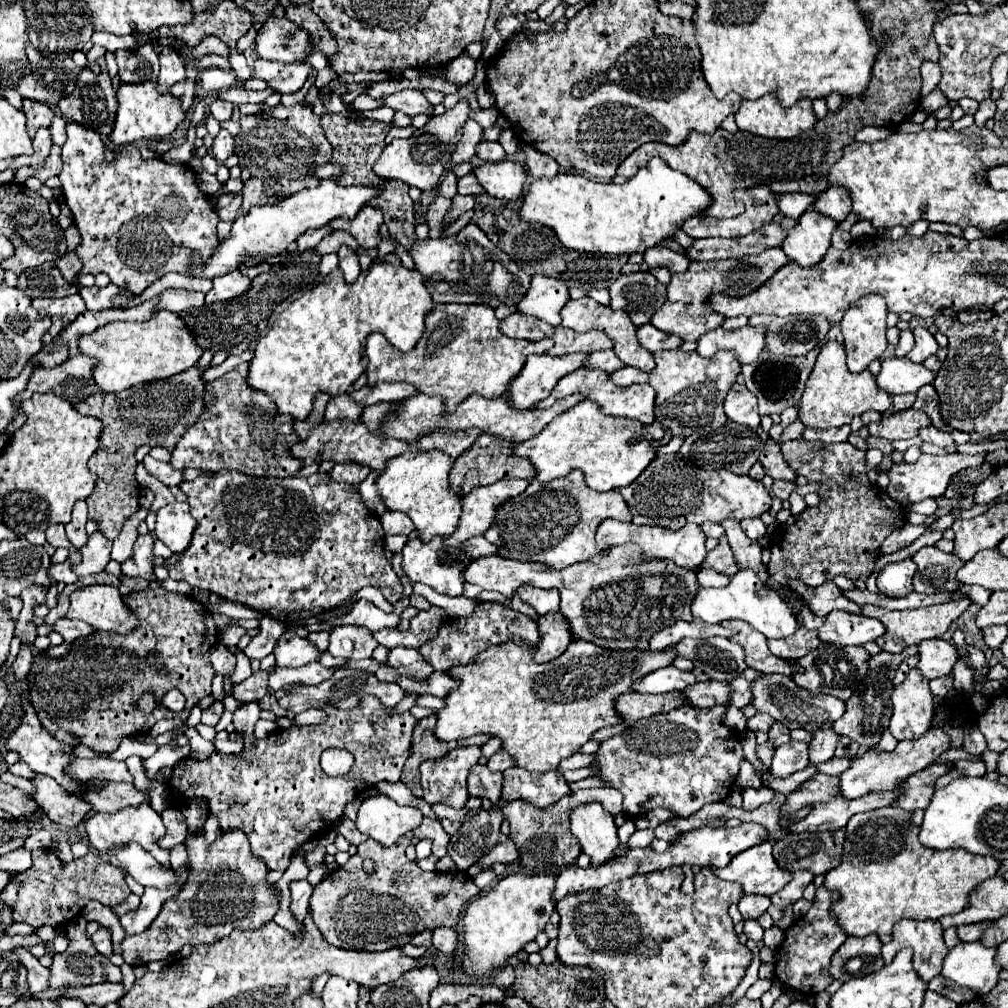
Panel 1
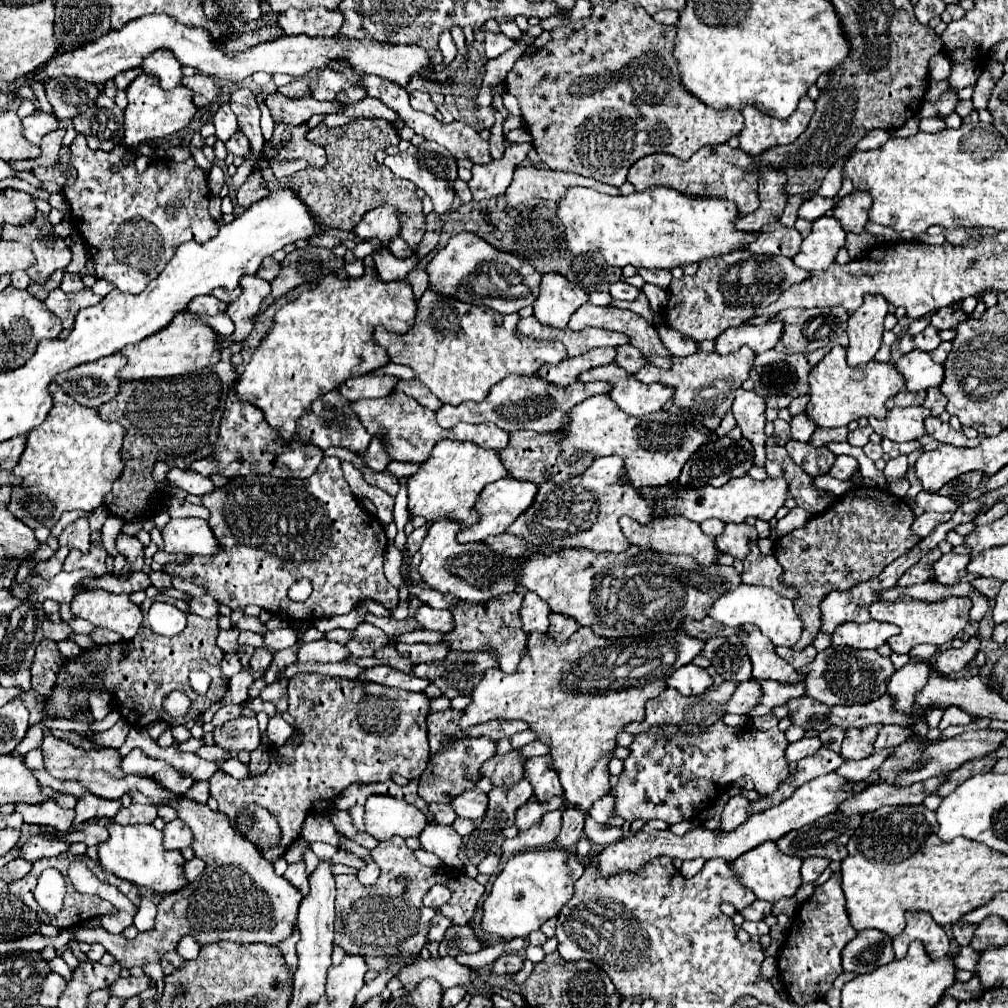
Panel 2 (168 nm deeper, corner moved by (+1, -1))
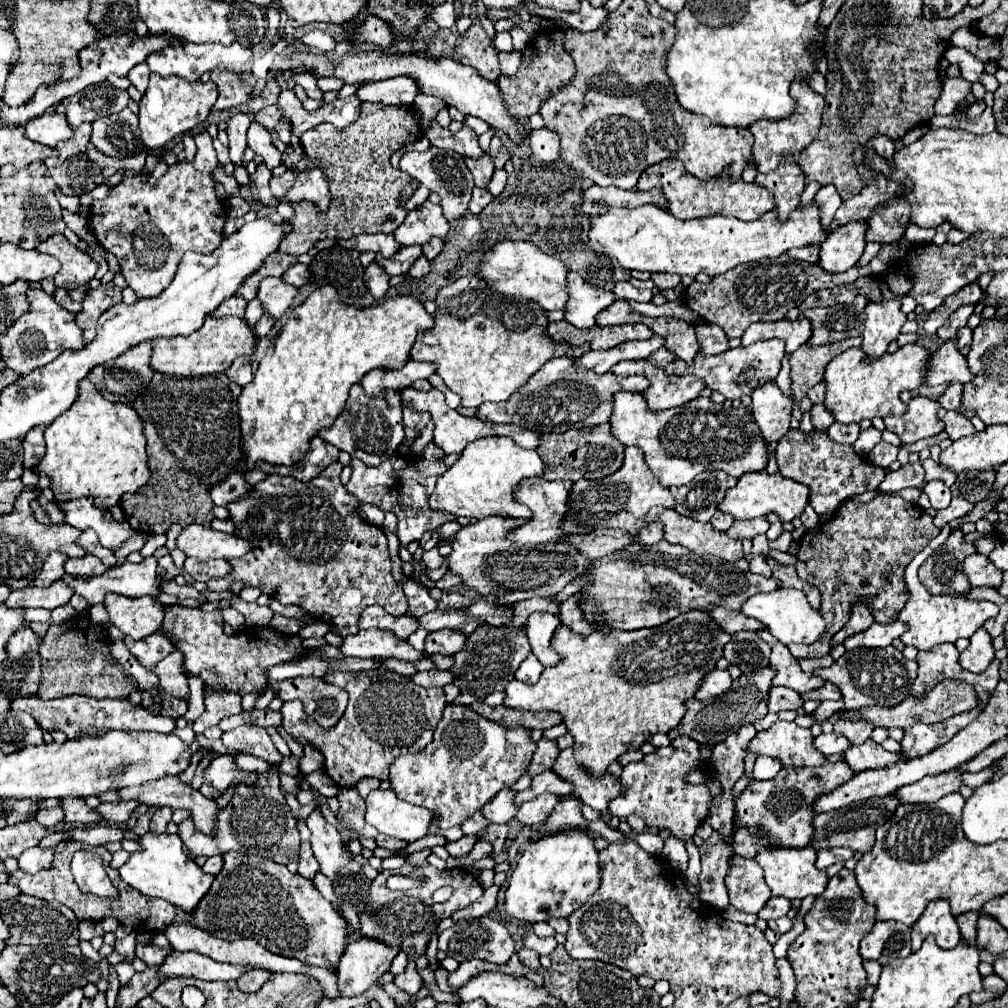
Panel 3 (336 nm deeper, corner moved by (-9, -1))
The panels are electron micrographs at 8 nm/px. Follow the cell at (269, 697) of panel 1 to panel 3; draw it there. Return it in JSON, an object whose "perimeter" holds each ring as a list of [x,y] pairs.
{"perimeter":[[[318,677],[286,679],[280,683],[278,697],[282,701],[300,699],[304,711],[324,729],[330,729],[340,721],[348,703],[348,693],[344,689]]]}

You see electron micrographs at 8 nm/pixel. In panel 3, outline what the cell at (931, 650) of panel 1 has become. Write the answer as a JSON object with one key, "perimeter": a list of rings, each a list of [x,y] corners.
{"perimeter":[[[978,629],[970,637],[970,645],[966,651],[960,653],[960,665],[972,673],[982,673],[990,661],[994,659],[994,647],[992,647],[992,637],[988,635],[986,629]]]}

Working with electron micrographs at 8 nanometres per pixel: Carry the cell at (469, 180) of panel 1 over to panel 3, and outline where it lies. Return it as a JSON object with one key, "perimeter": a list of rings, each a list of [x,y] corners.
{"perimeter":[[[500,169],[500,171],[494,171],[494,175],[492,175],[492,181],[490,181],[490,185],[488,185],[488,191],[494,195],[494,197],[498,197],[502,191],[504,191],[504,187],[506,187],[506,171],[504,169]]]}

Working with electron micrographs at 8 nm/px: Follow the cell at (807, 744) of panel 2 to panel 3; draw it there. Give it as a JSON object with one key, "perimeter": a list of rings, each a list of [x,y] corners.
{"perimeter":[[[822,733],[820,737],[814,739],[814,745],[818,751],[822,751],[826,755],[834,755],[834,753],[842,755],[850,747],[850,741],[840,733],[830,733],[830,735]]]}

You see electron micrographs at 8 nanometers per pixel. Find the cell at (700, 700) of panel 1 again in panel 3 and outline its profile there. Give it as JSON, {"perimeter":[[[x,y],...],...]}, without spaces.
{"perimeter":[[[772,687],[770,691],[770,713],[778,713],[782,709],[790,709],[790,711],[798,711],[804,701],[802,697],[792,691],[792,689],[784,689],[784,687]]]}

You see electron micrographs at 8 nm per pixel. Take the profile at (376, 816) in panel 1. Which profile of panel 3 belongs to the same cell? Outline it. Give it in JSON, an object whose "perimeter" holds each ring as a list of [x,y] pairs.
{"perimeter":[[[376,789],[366,797],[366,821],[388,837],[416,841],[428,833],[432,813],[398,799],[392,791]]]}

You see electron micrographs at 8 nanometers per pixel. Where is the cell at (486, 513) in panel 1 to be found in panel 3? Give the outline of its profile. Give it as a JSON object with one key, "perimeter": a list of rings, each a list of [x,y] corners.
{"perimeter":[[[534,477],[534,479],[524,479],[518,487],[516,487],[516,499],[524,505],[528,505],[534,511],[534,517],[530,521],[526,521],[522,527],[514,529],[510,533],[510,539],[514,543],[518,543],[520,547],[532,547],[532,545],[540,545],[540,543],[558,543],[564,537],[568,537],[568,533],[564,533],[562,521],[566,517],[568,511],[568,497],[572,491],[572,483],[568,481],[548,481],[542,477]]]}

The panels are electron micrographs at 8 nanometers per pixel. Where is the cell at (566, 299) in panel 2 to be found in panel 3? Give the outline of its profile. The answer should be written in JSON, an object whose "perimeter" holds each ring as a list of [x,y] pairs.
{"perimeter":[[[574,271],[568,273],[568,293],[570,299],[566,305],[566,321],[580,329],[594,327],[596,315],[616,301],[612,291],[604,291],[602,287],[586,283]]]}

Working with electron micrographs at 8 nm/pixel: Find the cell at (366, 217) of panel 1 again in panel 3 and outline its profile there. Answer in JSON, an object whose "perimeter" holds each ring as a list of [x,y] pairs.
{"perimeter":[[[424,201],[394,231],[394,239],[402,245],[424,245],[432,237],[438,237],[444,241],[448,231],[450,231],[450,223],[446,221],[442,207],[430,201]]]}

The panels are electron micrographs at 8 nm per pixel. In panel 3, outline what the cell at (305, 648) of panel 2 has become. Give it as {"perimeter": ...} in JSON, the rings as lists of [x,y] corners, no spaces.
{"perimeter":[[[362,629],[356,635],[348,635],[340,645],[340,651],[346,657],[370,657],[370,659],[406,659],[406,661],[420,661],[430,657],[426,651],[416,651],[410,647],[406,639],[396,637],[388,629]]]}

